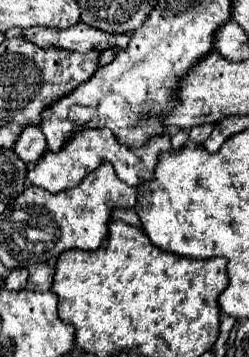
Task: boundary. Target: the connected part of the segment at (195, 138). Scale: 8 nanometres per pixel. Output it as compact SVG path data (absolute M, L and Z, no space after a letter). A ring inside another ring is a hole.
M204 123L204 125L198 125L198 127L192 127L192 129L190 129L190 143L202 145L202 143L210 137L212 127L214 127L214 125L210 125L210 123Z

